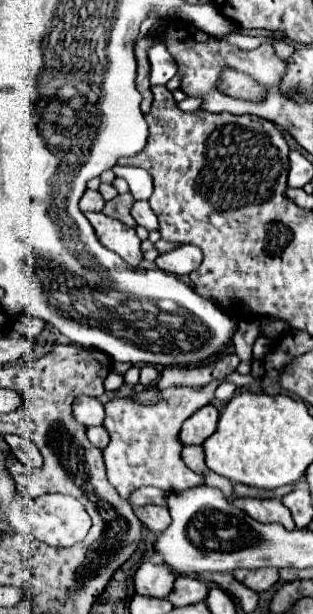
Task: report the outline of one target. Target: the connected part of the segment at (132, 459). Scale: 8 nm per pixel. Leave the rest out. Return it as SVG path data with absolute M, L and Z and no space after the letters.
M210 382L208 386L170 386L168 390L158 390L160 400L152 406L144 406L130 396L106 402L104 428L110 432L110 444L104 450L104 462L110 484L124 500L128 500L130 494L142 486L182 492L204 484L204 478L182 462L180 452L184 444L180 442L178 434L186 418L214 400L214 392L220 384L222 382Z

